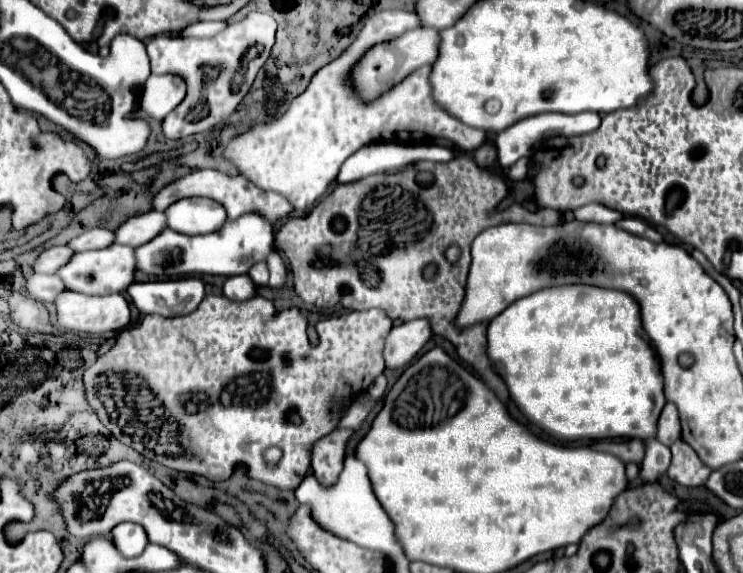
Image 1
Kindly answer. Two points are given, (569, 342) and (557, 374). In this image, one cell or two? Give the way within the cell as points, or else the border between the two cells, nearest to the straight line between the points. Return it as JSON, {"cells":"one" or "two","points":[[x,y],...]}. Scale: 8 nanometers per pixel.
{"cells":"one","points":[[563,358]]}

